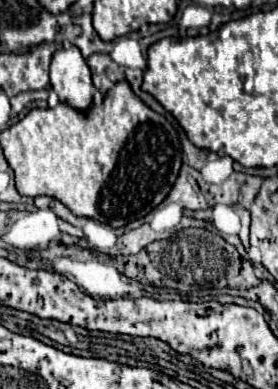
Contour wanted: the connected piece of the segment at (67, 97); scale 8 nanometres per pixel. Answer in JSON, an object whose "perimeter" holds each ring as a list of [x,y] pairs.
{"perimeter":[[[66,45],[54,53],[50,63],[50,85],[60,101],[76,111],[88,111],[94,103],[96,87],[90,77],[90,67],[74,45]]]}

